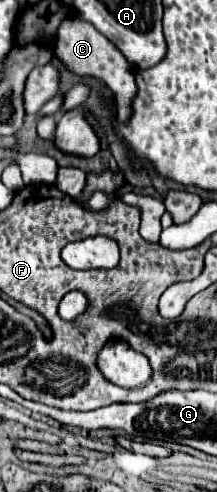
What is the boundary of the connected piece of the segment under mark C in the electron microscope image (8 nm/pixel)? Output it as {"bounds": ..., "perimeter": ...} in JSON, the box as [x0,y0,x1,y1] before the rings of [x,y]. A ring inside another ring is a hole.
{"bounds":[54,17,136,123],"perimeter":[[[78,17],[66,19],[60,29],[58,29],[58,37],[54,43],[54,55],[60,59],[60,63],[80,75],[80,77],[96,77],[100,79],[104,85],[108,85],[118,99],[118,121],[126,123],[132,109],[132,97],[136,95],[136,83],[134,83],[134,75],[132,75],[132,65],[124,59],[124,55],[102,35],[98,33],[88,21],[82,21]]]}

